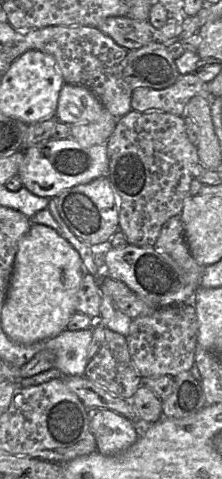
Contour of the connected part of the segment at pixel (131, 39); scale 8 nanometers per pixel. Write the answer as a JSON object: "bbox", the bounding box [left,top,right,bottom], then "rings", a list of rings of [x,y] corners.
{"bbox":[97,16,158,50],"rings":[[[114,16],[104,19],[97,28],[128,50],[139,49],[158,40],[158,30],[147,21]]]}

